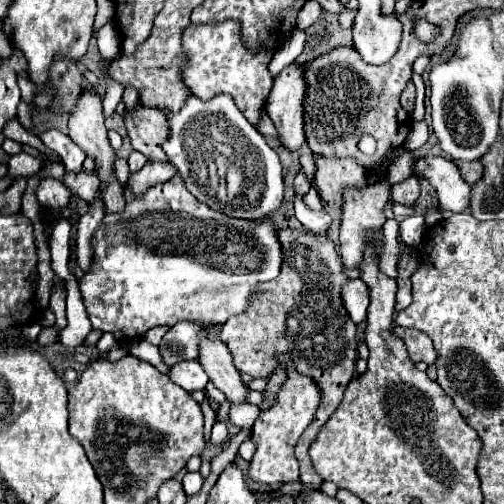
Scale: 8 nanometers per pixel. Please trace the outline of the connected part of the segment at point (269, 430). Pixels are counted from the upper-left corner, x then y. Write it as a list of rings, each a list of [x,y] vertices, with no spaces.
[[[280,356],[280,362],[286,362],[286,366],[288,366],[286,368],[288,380],[282,384],[282,388],[278,392],[278,402],[272,408],[262,410],[252,428],[254,438],[258,442],[258,450],[256,450],[254,458],[250,460],[248,478],[252,482],[264,484],[264,486],[278,486],[278,484],[288,484],[288,482],[298,480],[300,472],[298,472],[298,462],[294,456],[294,446],[296,446],[300,434],[312,422],[314,412],[320,404],[320,392],[318,392],[316,384],[308,376],[294,372],[294,366],[288,356]]]

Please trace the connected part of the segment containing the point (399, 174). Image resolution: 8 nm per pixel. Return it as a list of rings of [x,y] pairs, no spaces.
[[[404,150],[400,158],[394,160],[394,164],[390,166],[388,170],[388,182],[390,184],[396,184],[396,182],[402,182],[406,178],[410,178],[414,174],[414,168],[416,168],[416,156],[412,150]]]

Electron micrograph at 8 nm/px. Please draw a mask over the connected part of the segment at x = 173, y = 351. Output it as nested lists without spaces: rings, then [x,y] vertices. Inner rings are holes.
[[[182,322],[182,324],[172,326],[158,344],[164,364],[174,366],[182,360],[194,360],[198,356],[198,332],[202,328],[206,328],[210,336],[220,332],[220,326],[212,326],[212,324]]]

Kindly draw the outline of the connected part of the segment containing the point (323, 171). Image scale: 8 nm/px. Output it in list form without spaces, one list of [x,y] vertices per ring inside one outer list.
[[[316,160],[316,188],[320,194],[320,200],[324,208],[334,208],[336,212],[342,212],[342,200],[346,188],[364,188],[366,172],[360,164],[354,164],[354,160]]]

